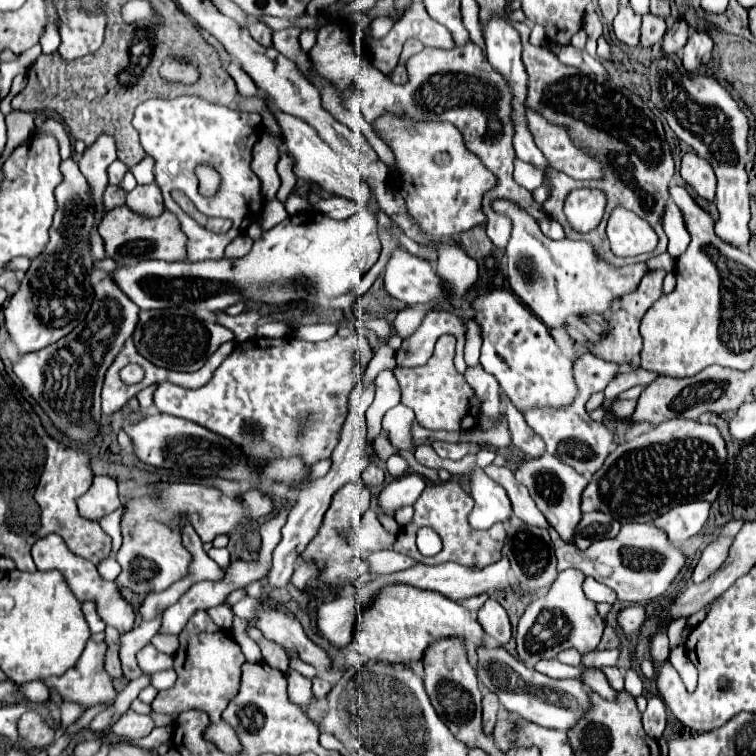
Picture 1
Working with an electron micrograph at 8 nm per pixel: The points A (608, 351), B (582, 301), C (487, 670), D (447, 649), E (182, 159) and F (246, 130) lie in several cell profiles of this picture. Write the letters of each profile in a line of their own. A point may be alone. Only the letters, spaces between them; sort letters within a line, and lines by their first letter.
A
B
C
D
E F

